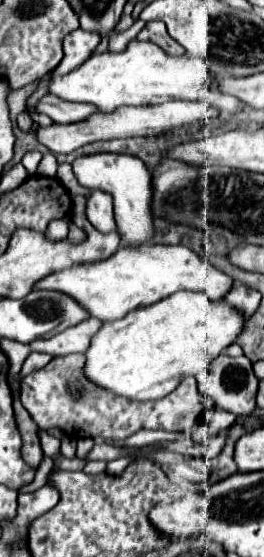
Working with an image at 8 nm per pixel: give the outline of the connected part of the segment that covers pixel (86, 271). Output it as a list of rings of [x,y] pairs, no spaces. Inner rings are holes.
[[[140,245],[140,247],[120,247],[108,259],[94,263],[80,263],[60,273],[50,273],[36,281],[34,289],[48,289],[68,293],[78,305],[82,305],[90,317],[100,321],[116,321],[134,309],[148,307],[176,291],[202,291],[208,297],[222,299],[232,287],[232,277],[212,267],[208,261],[198,257],[194,251],[182,245]]]

